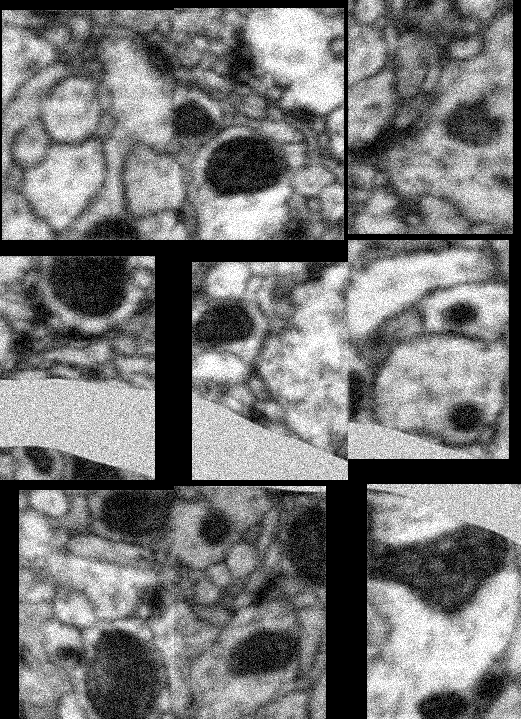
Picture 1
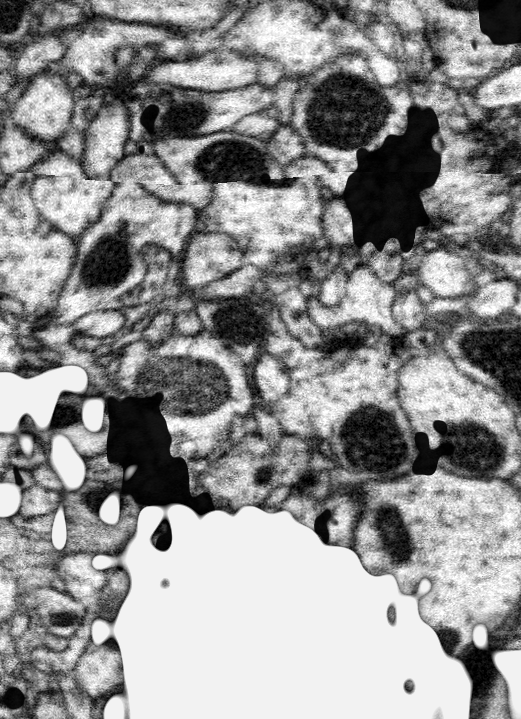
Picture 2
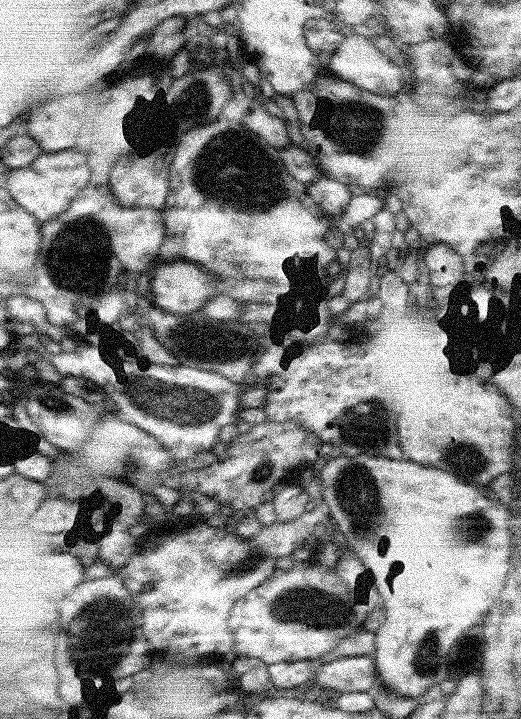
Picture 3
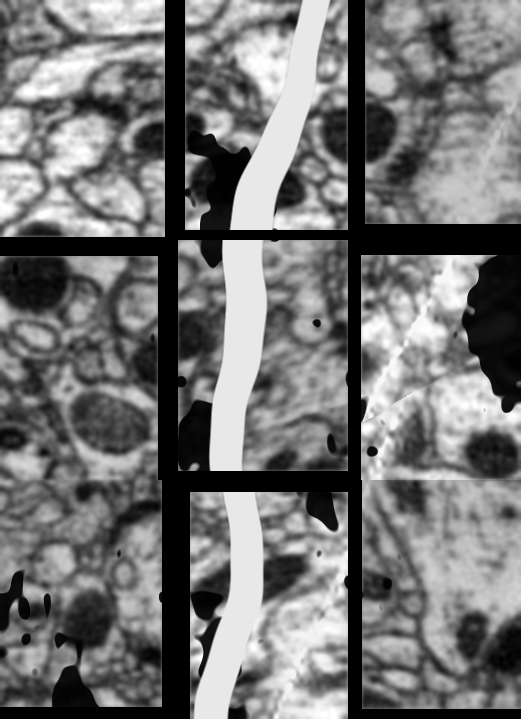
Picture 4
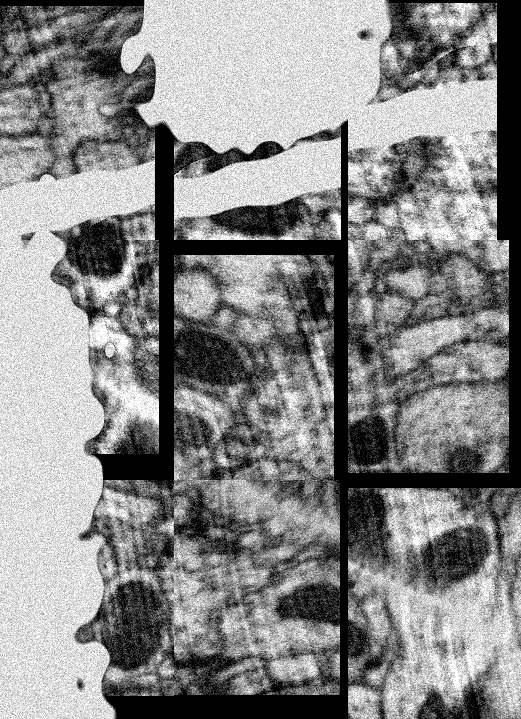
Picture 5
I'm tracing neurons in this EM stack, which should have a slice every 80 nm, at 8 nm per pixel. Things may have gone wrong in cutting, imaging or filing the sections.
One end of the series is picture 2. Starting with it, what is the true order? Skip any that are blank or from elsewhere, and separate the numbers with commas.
2, 4, 3, 5, 1

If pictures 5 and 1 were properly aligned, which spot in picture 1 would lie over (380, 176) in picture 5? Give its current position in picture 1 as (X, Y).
(371, 134)

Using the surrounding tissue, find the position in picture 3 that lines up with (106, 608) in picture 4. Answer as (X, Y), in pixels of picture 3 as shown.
(123, 622)

